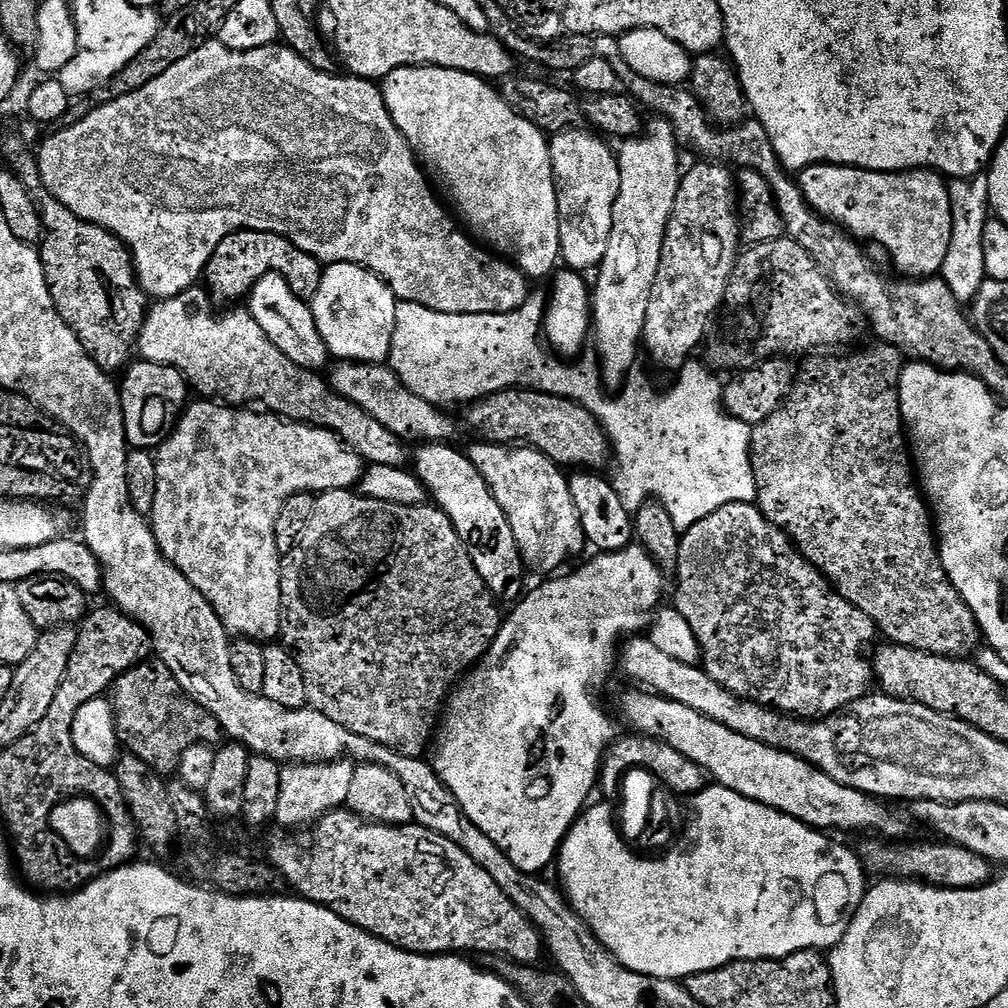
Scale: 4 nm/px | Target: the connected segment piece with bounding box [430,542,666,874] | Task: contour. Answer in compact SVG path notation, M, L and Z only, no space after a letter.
M633 542L617 552L602 552L593 557L589 564L582 565L577 572L572 572L569 576L560 574L555 578L545 579L548 580L545 584L538 585L532 593L529 591L513 607L517 608L509 616L507 613L506 619L500 625L499 634L488 648L488 653L455 685L454 691L449 695L430 744L432 768L440 781L450 790L450 794L454 794L458 806L464 812L464 817L474 822L474 826L478 826L478 830L482 830L482 834L486 834L486 838L490 838L490 842L494 842L494 846L498 846L498 850L502 850L502 854L506 854L506 858L510 858L510 862L514 862L518 870L529 874L543 873L543 868L551 860L553 863L557 859L564 837L572 829L572 823L576 821L577 816L584 811L590 790L598 784L598 773L601 771L610 739L608 740L608 718L592 701L592 684L602 683L611 674L612 664L614 668L618 660L616 643L633 634L643 633L640 631L643 628L645 631L649 627L650 617L661 607L660 599L664 596L665 573L656 565L654 558L650 558L648 551L639 544Z

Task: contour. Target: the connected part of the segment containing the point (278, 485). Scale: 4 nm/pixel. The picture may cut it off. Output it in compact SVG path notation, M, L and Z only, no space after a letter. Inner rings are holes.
M212 398L196 399L193 399L185 407L180 419L174 425L174 431L154 452L158 466L158 494L154 494L154 510L150 517L152 533L164 557L214 606L214 610L220 621L224 623L229 637L272 642L282 632L282 609L280 607L282 553L274 542L274 522L278 522L278 510L282 510L286 498L299 492L319 494L335 488L355 489L359 485L362 475L362 461L336 433L329 432L327 428L314 428L311 424L285 420L283 416L277 416L267 410L253 410L248 406L229 406Z

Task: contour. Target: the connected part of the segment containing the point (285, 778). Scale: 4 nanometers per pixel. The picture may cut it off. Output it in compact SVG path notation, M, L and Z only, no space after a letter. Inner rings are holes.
M348 758L326 764L289 764L281 767L280 774L282 787L275 823L284 828L300 828L303 824L315 825L320 817L347 805L346 790L350 790L350 778L354 778L354 764Z

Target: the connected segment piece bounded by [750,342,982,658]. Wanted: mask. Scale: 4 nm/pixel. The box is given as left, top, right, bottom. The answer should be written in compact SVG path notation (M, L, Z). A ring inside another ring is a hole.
M876 342L873 348L863 348L856 350L861 350L861 352L853 351L851 354L814 354L807 357L801 372L799 369L797 373L792 392L784 404L770 418L766 418L766 421L752 428L750 454L752 473L755 478L756 505L767 520L781 528L799 552L832 583L838 595L846 598L846 602L850 602L858 610L862 610L862 614L869 616L877 624L879 631L883 635L884 632L888 635L885 637L891 643L901 644L907 648L917 648L935 656L960 658L965 654L972 654L968 652L974 651L975 653L981 647L979 644L982 644L980 627L976 625L970 606L966 606L958 589L949 582L946 570L941 564L934 520L914 473L904 417L901 412L902 353L899 348L885 342Z

